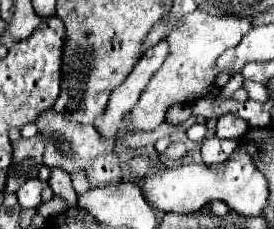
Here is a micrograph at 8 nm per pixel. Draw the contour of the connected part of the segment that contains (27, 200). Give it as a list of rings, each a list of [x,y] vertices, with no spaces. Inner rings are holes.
[[[38,178],[28,180],[28,182],[22,184],[20,190],[16,192],[18,204],[20,204],[22,208],[38,208],[38,206],[42,204],[40,192],[42,192],[42,188],[46,188],[46,186],[48,186],[48,184],[42,182],[42,180],[38,180]]]

